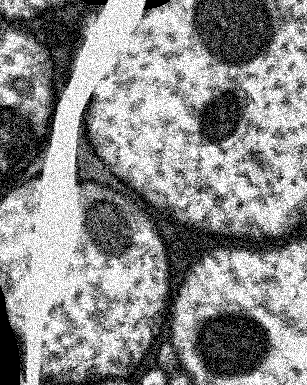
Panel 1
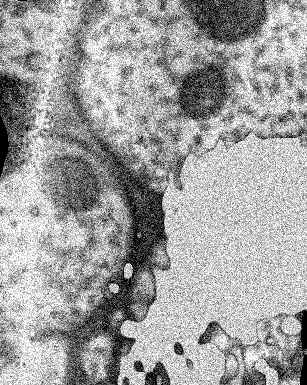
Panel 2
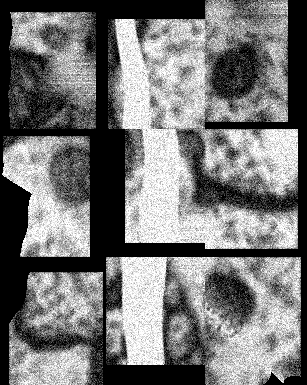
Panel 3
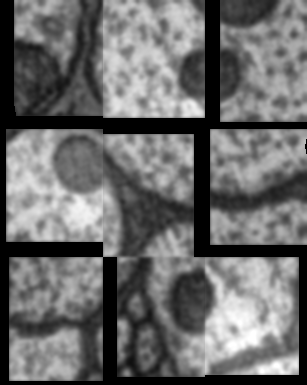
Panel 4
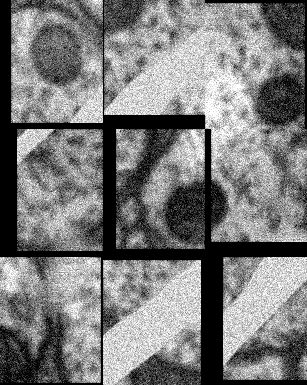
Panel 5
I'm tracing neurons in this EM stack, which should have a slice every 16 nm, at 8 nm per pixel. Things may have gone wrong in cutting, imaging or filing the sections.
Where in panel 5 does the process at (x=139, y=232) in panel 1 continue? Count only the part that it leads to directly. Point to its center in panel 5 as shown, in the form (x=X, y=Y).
(x=45, y=105)

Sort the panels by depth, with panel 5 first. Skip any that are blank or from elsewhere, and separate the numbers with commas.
5, 4, 1, 3, 2

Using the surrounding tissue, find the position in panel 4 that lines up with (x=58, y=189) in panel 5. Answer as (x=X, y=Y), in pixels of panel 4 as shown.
(x=252, y=143)

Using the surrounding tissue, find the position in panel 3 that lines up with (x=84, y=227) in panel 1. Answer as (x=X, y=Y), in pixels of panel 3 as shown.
(x=50, y=170)

